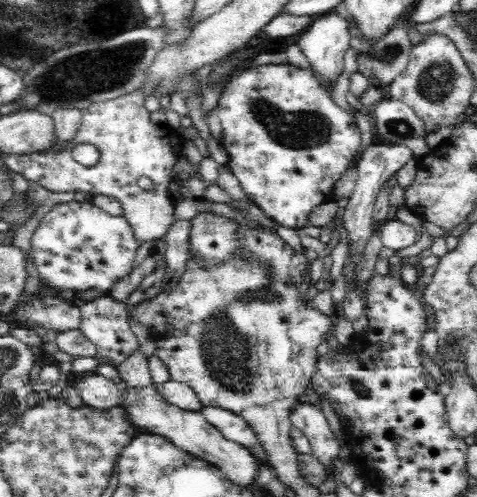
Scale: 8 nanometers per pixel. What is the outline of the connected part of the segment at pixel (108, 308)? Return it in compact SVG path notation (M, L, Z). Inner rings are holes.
M105 298L94 299L78 308L81 311L81 322L79 329L96 346L95 358L103 360L103 364L119 367L126 356L134 354L138 349L138 339L130 329L128 306L116 300L107 300Z

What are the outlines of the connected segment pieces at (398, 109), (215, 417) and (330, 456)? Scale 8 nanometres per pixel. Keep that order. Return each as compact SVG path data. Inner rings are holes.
M383 98L372 109L380 142L407 146L416 159L431 151L426 143L424 123L411 106L396 99Z
M203 407L200 410L208 423L217 428L227 439L251 450L257 460L266 461L266 453L256 439L256 433L237 414L220 407Z
M299 403L290 412L292 426L299 428L309 440L313 455L330 468L337 459L340 445L330 429L319 404Z

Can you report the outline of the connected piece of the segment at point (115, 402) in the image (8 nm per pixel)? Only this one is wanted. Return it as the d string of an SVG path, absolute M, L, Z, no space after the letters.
M96 372L86 374L82 379L73 382L85 406L98 410L108 410L120 405L121 392L117 384Z

